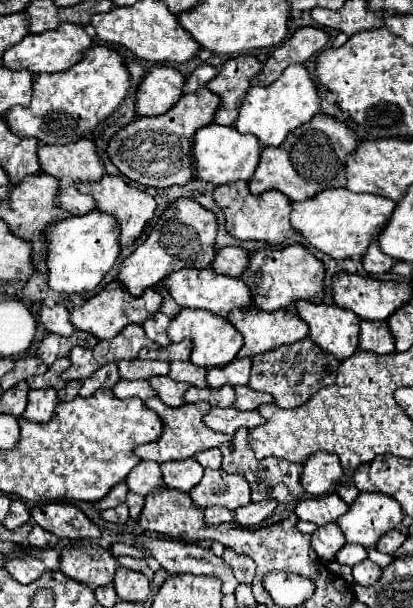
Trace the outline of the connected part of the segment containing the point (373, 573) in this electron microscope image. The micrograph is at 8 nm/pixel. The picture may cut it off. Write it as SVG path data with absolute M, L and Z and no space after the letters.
M365 559L363 563L355 565L353 567L353 579L363 585L363 587L371 587L371 583L377 583L379 581L379 575L381 575L381 567L369 559Z

